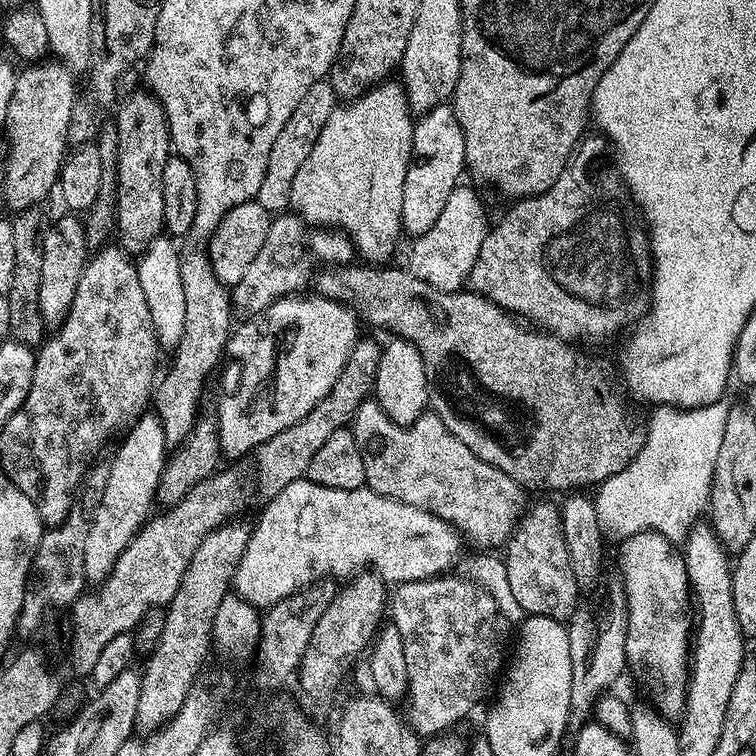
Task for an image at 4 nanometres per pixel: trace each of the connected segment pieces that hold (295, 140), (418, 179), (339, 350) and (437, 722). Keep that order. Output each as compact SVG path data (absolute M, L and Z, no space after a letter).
M325 78L314 82L302 102L298 102L298 110L290 114L290 122L282 126L282 134L274 141L274 150L270 150L270 158L266 158L266 174L262 178L262 186L258 186L255 201L268 212L280 214L288 208L290 202L290 185L294 182L302 162L306 162L310 150L314 150L314 142L318 142L318 134L322 134L322 126L326 126L326 118L338 107L338 98L332 89L331 79Z
M447 103L438 105L434 110L423 113L415 121L412 129L412 162L408 165L406 186L402 190L403 231L415 238L426 234L446 204L450 192L461 183L460 175L465 175L464 135L462 126Z
M315 294L283 296L266 306L266 310L240 323L229 336L226 349L227 359L232 359L240 367L240 377L236 380L236 389L226 393L214 409L221 453L232 460L247 452L248 455L255 453L259 444L306 418L306 414L310 414L310 410L314 410L314 406L334 390L334 382L338 382L356 341L362 336L361 321L349 305Z
M445 574L430 580L415 580L395 585L390 592L390 622L398 630L402 650L406 652L407 727L409 724L418 735L424 736L423 738L447 733L451 724L456 724L463 716L471 714L472 707L483 698L484 691L492 684L492 679L494 684L498 673L505 667L504 643L508 640L507 634L504 633L506 621L486 590L472 584L468 579Z

